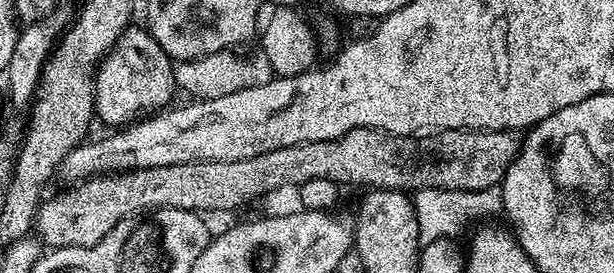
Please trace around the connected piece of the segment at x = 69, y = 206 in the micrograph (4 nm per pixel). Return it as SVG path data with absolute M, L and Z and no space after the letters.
M355 128L335 140L304 142L287 148L275 148L259 156L234 162L184 162L146 170L113 172L108 176L94 176L82 181L74 190L65 190L54 198L46 197L37 207L35 234L46 247L94 246L111 232L115 224L134 214L157 210L160 206L194 212L205 210L233 210L248 198L261 198L284 186L299 188L307 180L331 180L338 184L354 182L364 188L416 192L427 188L444 190L486 190L498 185L507 168L517 158L523 138L516 130L433 130L419 134L389 134L385 130Z

